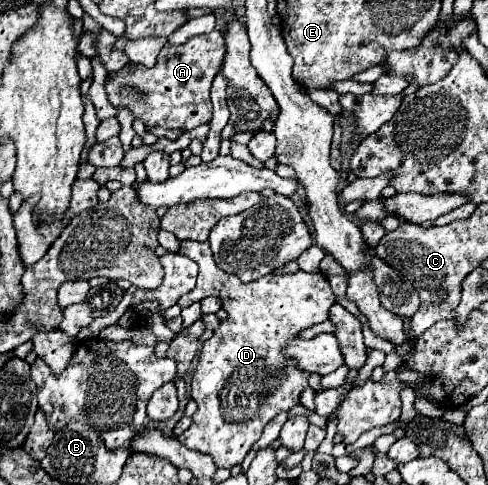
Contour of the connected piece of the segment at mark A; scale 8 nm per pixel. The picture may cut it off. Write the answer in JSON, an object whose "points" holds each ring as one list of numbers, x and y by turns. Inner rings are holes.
{"points":[[212,31,206,35,192,37,184,45,164,45,164,49,158,55,158,61,152,69,144,65,128,63,122,71,110,73,110,79,106,81,106,93,114,107,128,107,134,117,140,117,146,127,158,125,164,129,194,129,198,125,210,123,212,119,212,103,210,103,210,87,212,81,224,61,226,45,220,31],[126,85,132,89,136,87,144,93,144,97,138,100,126,100,120,96,120,90]]}

